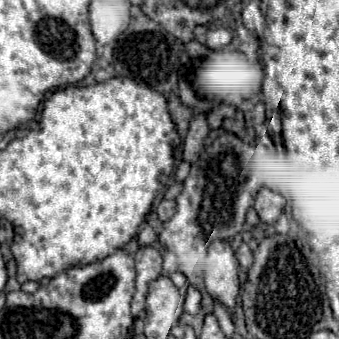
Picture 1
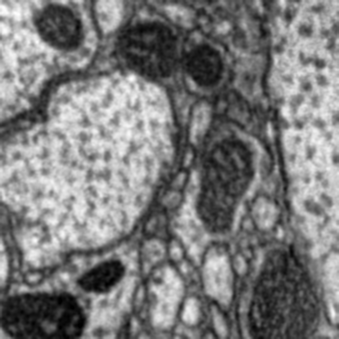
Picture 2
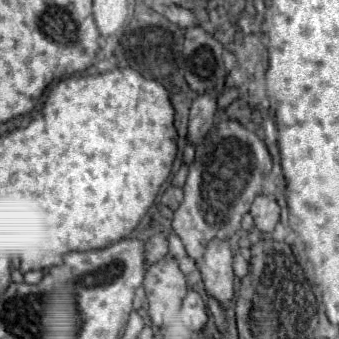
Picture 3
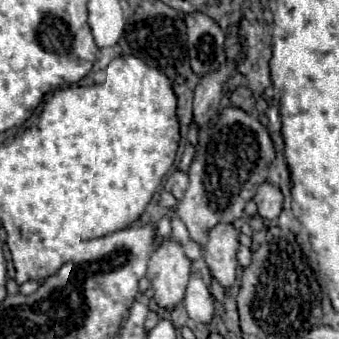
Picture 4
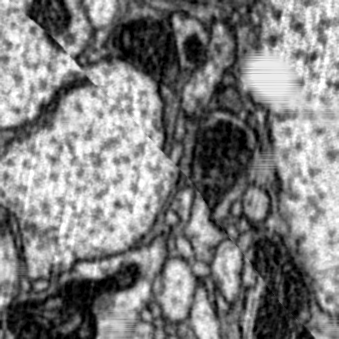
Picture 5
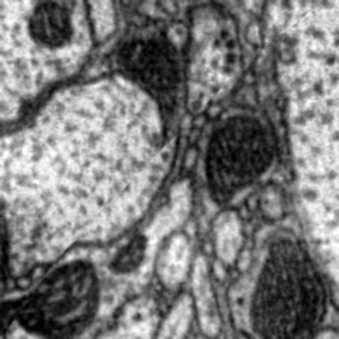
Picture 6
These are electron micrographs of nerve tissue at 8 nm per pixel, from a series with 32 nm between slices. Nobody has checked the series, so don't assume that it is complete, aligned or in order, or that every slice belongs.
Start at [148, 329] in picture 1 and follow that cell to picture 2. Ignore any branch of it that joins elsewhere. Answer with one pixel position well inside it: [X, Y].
[166, 288]

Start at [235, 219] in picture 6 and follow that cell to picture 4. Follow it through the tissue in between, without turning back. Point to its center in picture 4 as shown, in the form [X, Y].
[221, 252]

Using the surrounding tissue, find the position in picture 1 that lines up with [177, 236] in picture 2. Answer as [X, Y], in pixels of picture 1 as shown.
[173, 245]

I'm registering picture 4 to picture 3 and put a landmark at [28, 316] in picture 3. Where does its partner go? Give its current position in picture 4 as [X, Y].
[24, 327]

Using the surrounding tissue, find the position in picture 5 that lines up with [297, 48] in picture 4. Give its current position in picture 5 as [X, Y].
[284, 50]

